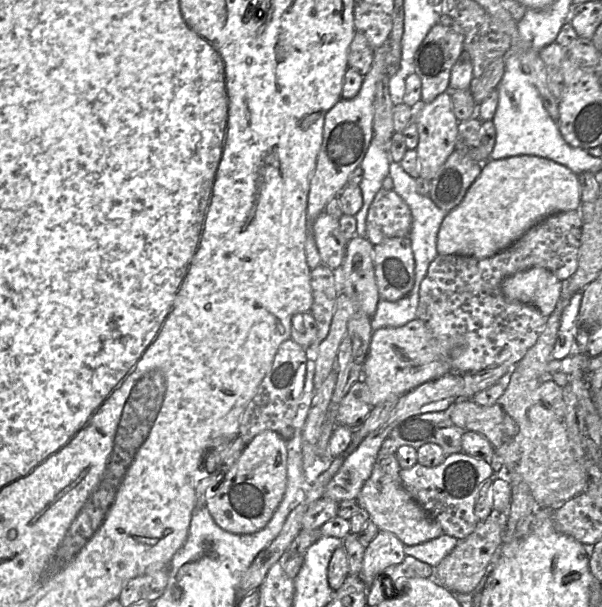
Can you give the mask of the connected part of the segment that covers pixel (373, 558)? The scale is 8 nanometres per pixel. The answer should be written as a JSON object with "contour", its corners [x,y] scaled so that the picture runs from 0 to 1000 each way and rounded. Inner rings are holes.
{"contour":[[[630,875],[608,900],[598,951],[610,970],[623,951],[654,931],[664,929],[671,918],[671,896],[651,876]]]}

